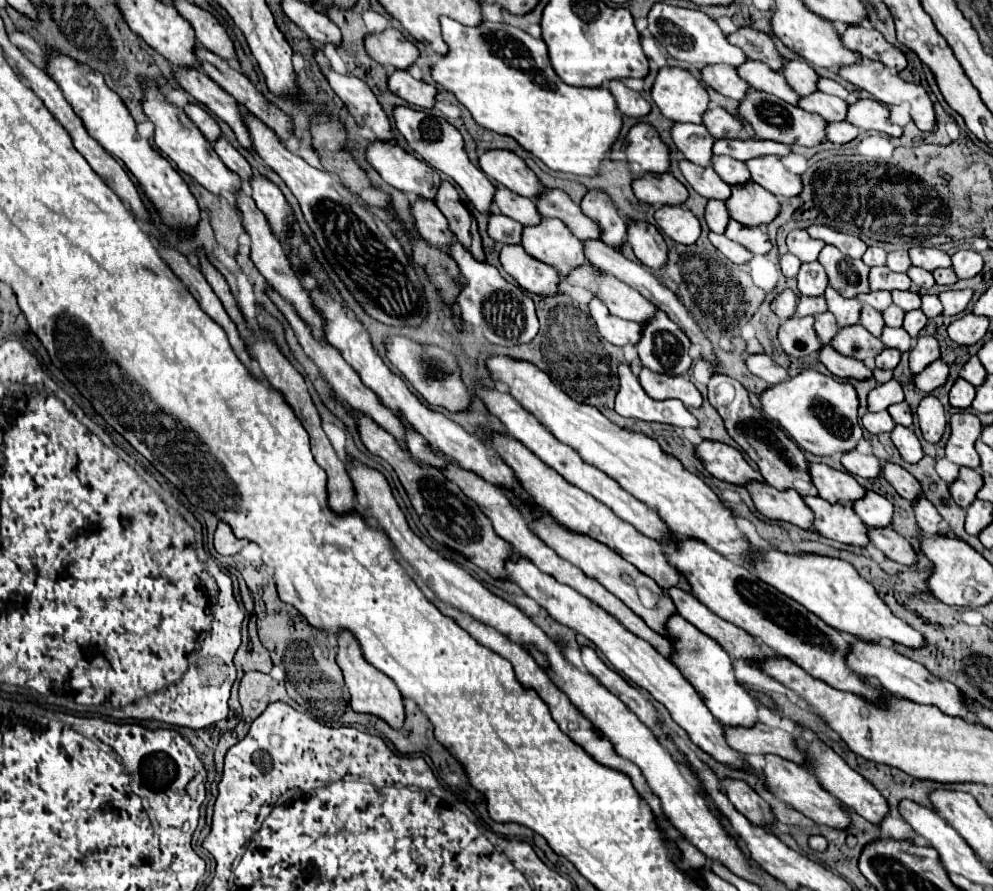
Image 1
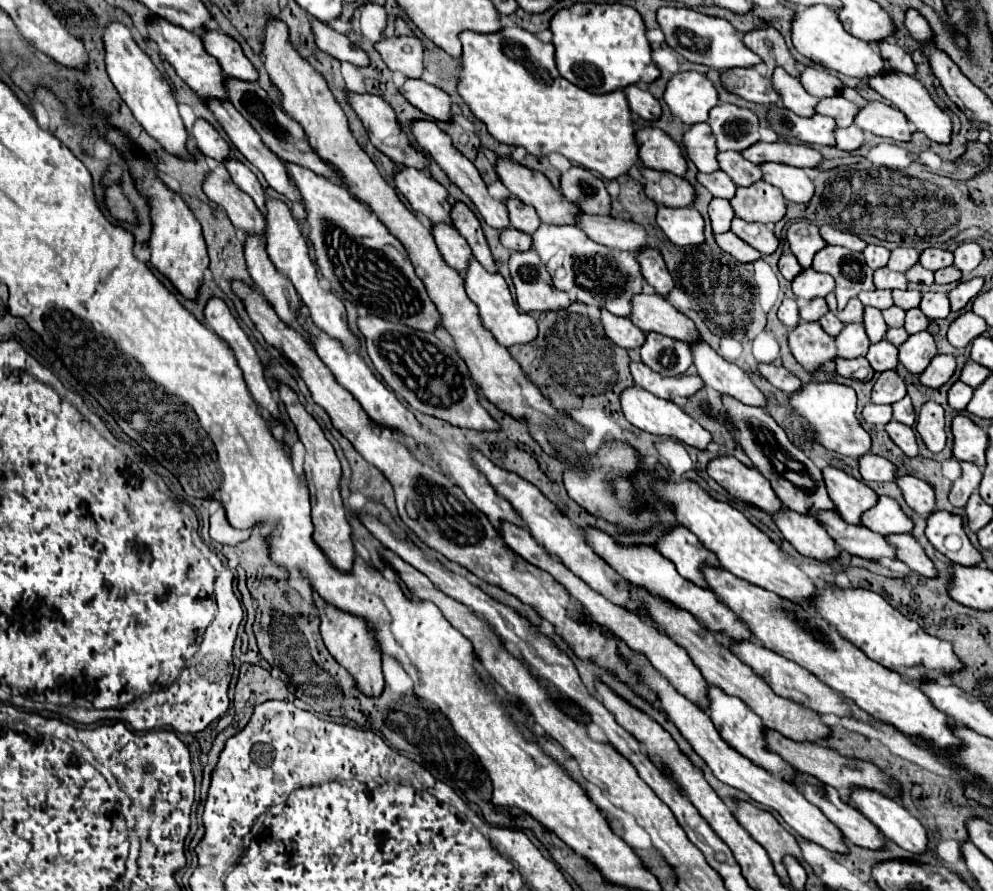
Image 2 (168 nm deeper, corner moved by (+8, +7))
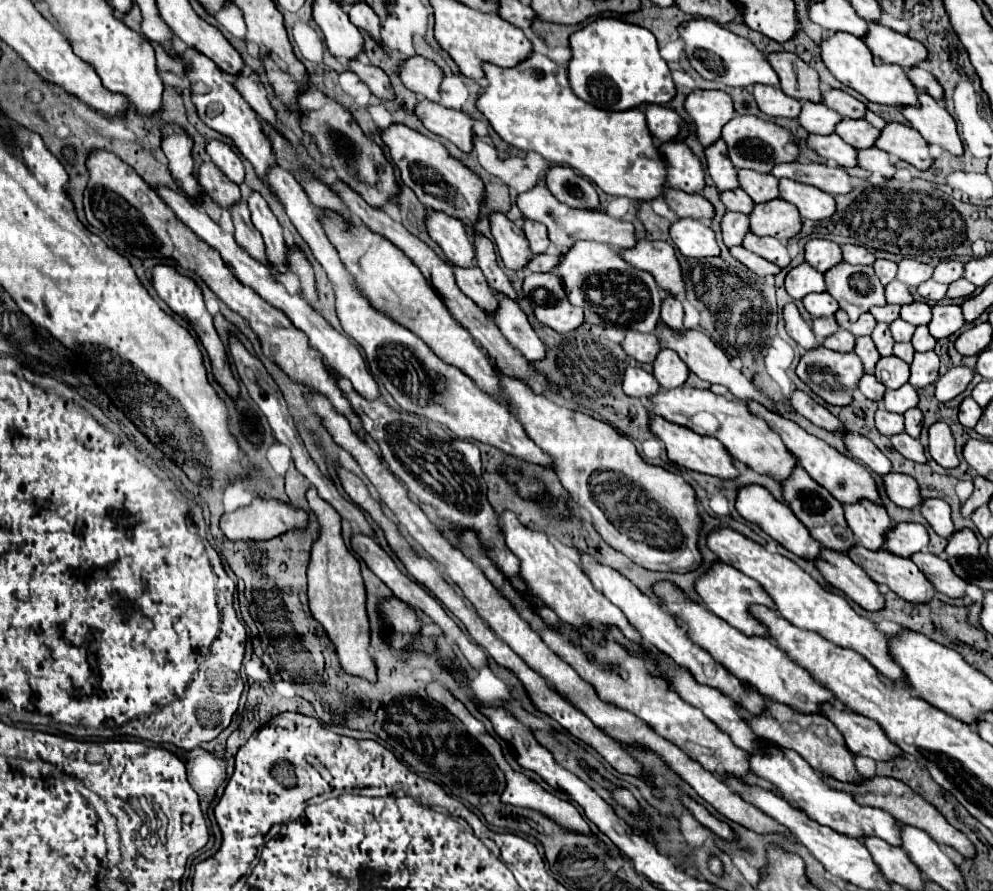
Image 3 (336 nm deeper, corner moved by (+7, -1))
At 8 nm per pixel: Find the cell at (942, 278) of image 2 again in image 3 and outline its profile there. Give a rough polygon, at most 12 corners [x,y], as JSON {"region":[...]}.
{"region":[[965,278],[949,284],[947,298],[969,298],[975,286]]}

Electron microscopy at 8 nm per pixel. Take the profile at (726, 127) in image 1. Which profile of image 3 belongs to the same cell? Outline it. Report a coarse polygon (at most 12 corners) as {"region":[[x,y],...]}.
{"region":[[735,116],[723,140],[735,168],[769,174],[795,162],[799,144],[783,126],[757,116]]}

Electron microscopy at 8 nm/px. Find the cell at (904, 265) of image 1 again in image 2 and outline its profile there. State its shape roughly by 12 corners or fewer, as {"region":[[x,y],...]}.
{"region":[[896,248],[890,252],[888,268],[906,272],[918,262],[918,250]]}

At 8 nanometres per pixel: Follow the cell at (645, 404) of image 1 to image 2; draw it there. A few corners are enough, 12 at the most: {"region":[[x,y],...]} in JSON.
{"region":[[640,386],[620,394],[640,430],[704,450],[712,440],[678,404]]}

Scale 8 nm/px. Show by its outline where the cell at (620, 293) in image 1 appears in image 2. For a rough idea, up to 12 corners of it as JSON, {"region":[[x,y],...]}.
{"region":[[634,294],[628,318],[642,332],[682,342],[694,322],[660,294]]}

